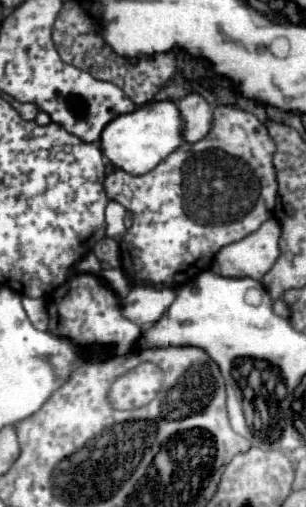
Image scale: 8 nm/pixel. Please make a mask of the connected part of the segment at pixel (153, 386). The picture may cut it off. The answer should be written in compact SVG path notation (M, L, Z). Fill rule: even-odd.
M143 362L113 382L109 402L117 410L145 406L157 396L161 382L163 382L161 368L153 362Z

